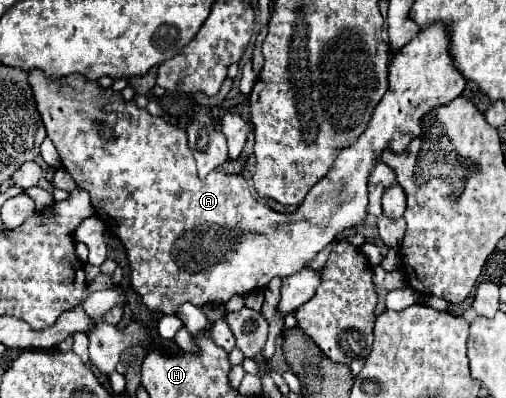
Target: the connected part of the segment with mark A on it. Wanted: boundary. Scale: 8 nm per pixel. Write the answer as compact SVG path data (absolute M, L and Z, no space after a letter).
M443 27L421 29L405 51L397 51L389 65L389 89L377 105L367 129L335 159L329 173L313 185L305 201L295 213L283 215L259 201L243 175L225 175L221 171L209 173L207 179L197 177L193 155L189 155L187 133L165 123L161 117L149 115L133 101L125 101L121 93L103 89L99 83L83 75L67 75L59 81L47 77L43 71L29 71L29 85L37 103L37 111L53 141L63 167L75 179L77 187L89 191L95 213L115 231L127 249L131 265L131 287L141 295L149 309L161 309L173 315L185 301L193 305L227 303L233 295L247 295L267 287L273 277L289 277L309 267L315 255L325 249L339 233L351 231L367 219L367 181L371 169L383 161L385 149L391 147L395 155L421 135L423 117L437 107L451 103L463 93L465 79L449 59L449 41Z

